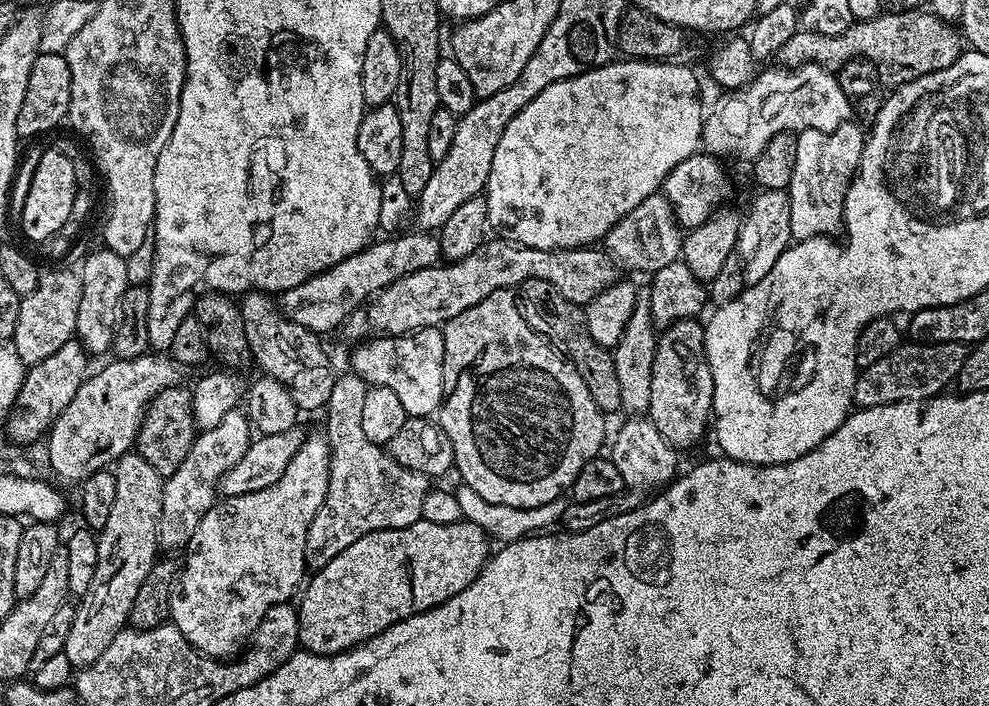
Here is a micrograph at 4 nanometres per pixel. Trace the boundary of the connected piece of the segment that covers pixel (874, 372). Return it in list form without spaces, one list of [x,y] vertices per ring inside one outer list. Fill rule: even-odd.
[[[946,342],[945,344],[901,343],[886,358],[874,362],[857,375],[856,389],[852,395],[857,409],[893,404],[907,400],[929,400],[931,396],[939,396],[949,383],[955,381],[962,370],[962,362],[966,362],[969,349],[962,344]]]

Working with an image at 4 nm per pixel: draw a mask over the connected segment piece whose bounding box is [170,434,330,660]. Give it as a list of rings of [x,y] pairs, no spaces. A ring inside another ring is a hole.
[[[320,434],[309,435],[302,442],[298,454],[290,458],[286,474],[282,474],[274,486],[254,490],[254,494],[223,497],[213,504],[202,522],[198,522],[182,552],[184,564],[182,560],[172,589],[170,620],[199,652],[214,656],[217,660],[239,657],[258,630],[266,610],[270,610],[272,604],[289,603],[293,599],[291,596],[297,595],[306,580],[306,534],[310,530],[310,522],[314,522],[314,514],[318,514],[326,498],[329,470],[327,439]]]

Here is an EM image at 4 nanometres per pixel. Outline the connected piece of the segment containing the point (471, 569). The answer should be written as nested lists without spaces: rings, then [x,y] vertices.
[[[463,518],[450,522],[448,525],[420,519],[405,528],[378,530],[358,538],[358,542],[350,542],[350,546],[346,546],[346,550],[342,550],[342,554],[330,558],[330,562],[326,562],[326,566],[315,569],[311,573],[310,579],[303,585],[302,595],[299,597],[299,600],[301,599],[300,604],[298,603],[299,647],[303,651],[313,652],[319,656],[333,656],[339,652],[348,652],[350,649],[358,647],[359,644],[365,644],[370,638],[382,634],[382,630],[394,626],[394,622],[402,622],[414,614],[422,614],[426,610],[437,608],[442,602],[454,598],[454,594],[462,594],[462,590],[466,590],[466,586],[470,586],[474,582],[474,578],[478,578],[478,574],[484,568],[484,564],[488,561],[490,555],[488,544],[490,545],[490,536],[486,529]]]

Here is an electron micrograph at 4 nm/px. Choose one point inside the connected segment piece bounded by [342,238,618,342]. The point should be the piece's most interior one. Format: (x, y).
(427, 298)

